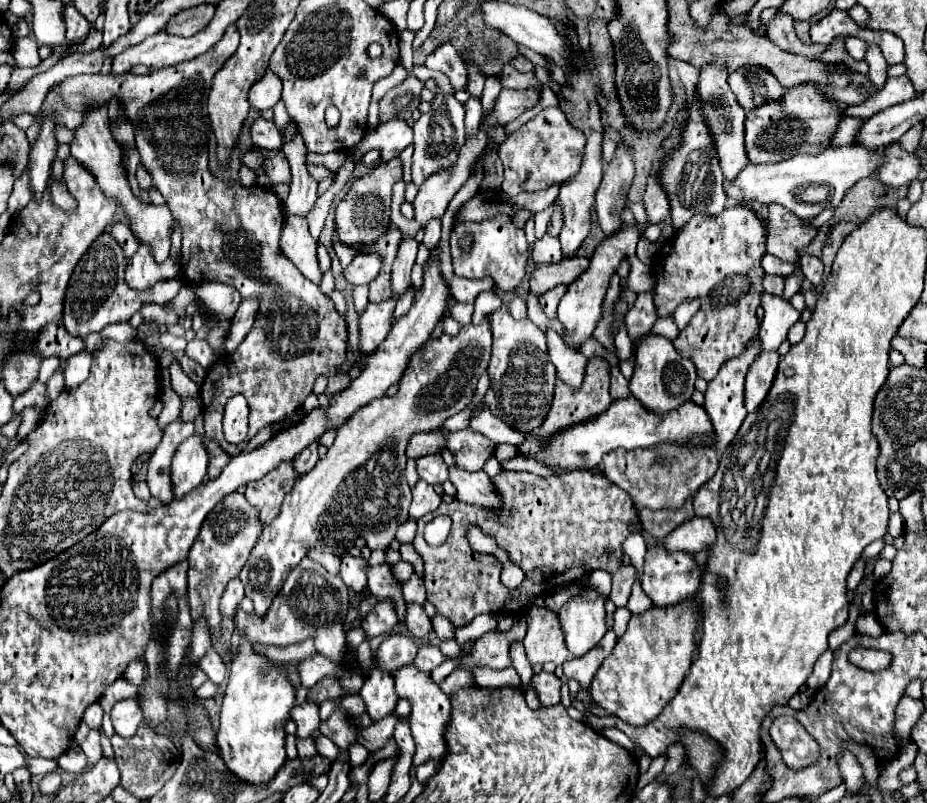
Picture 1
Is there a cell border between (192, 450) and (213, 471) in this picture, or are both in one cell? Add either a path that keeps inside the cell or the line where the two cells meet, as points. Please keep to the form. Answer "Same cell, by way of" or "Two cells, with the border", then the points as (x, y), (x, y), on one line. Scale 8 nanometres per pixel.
Two cells, with the border (205, 440), (204, 445), (206, 452), (209, 456), (207, 474)

